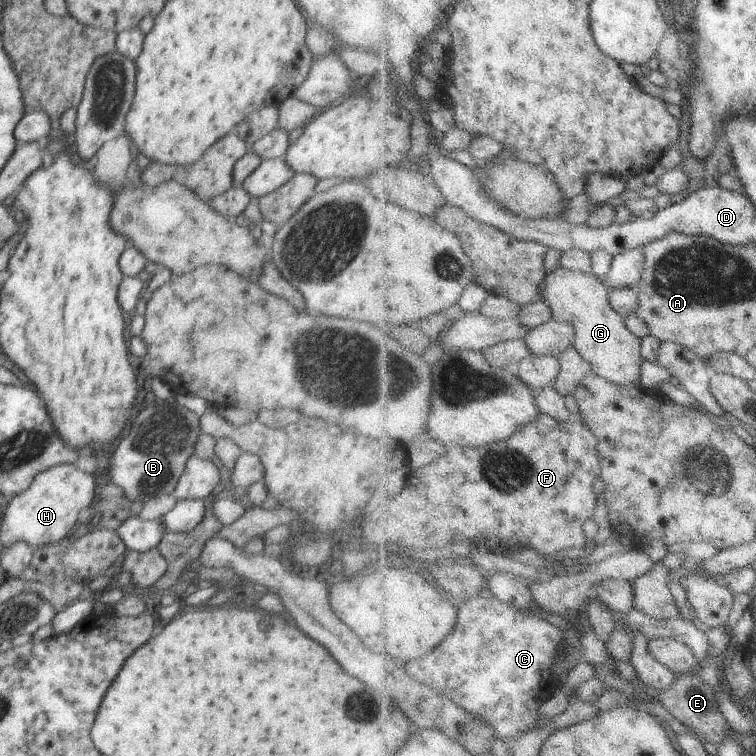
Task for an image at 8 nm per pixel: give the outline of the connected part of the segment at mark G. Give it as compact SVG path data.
M558 266L546 274L539 290L553 308L553 318L572 322L576 327L575 344L593 364L594 373L624 386L640 383L646 362L642 356L642 337L629 327L626 317L615 309L611 301L612 290L606 280L601 280L593 272L586 273Z

